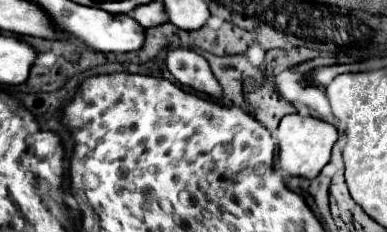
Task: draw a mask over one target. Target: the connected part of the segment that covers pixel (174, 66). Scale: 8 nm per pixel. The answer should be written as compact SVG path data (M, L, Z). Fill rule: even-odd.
M173 48L167 56L167 68L183 86L209 94L211 98L223 96L223 88L219 86L217 78L213 76L207 60L201 54L197 54L195 50Z

